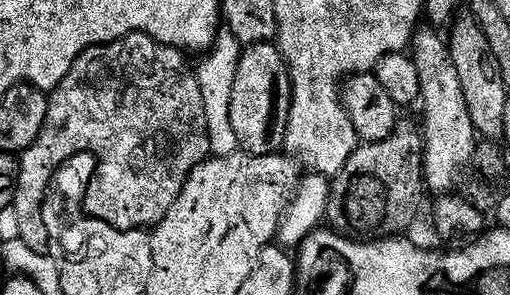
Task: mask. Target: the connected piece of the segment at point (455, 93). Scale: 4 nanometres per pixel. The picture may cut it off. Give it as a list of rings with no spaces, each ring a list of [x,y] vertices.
[[[422,25],[413,34],[411,57],[419,72],[421,85],[420,105],[425,105],[425,185],[434,195],[440,196],[456,191],[457,181],[461,178],[465,166],[470,165],[473,153],[479,141],[477,130],[471,124],[467,112],[467,100],[463,100],[463,87],[459,80],[459,71],[451,60],[449,43],[437,34],[432,25]]]

